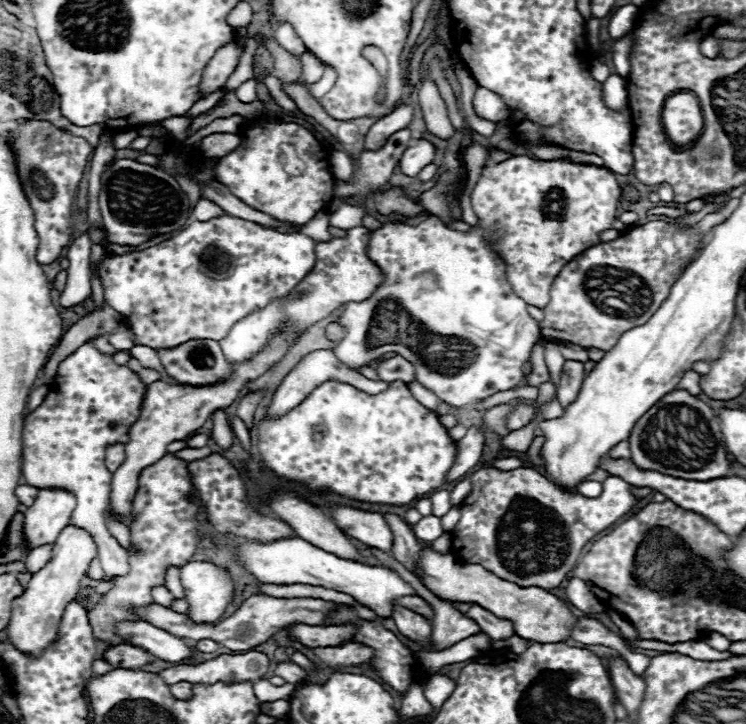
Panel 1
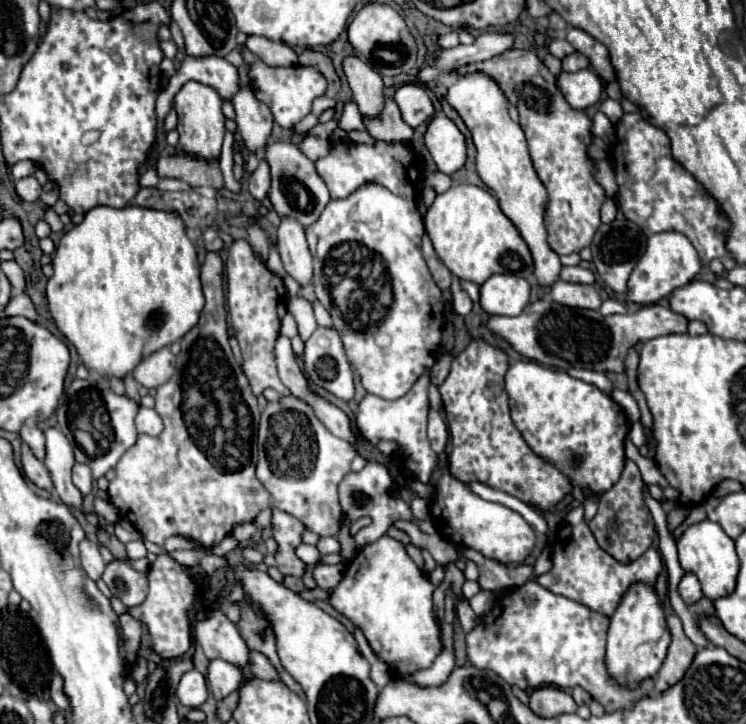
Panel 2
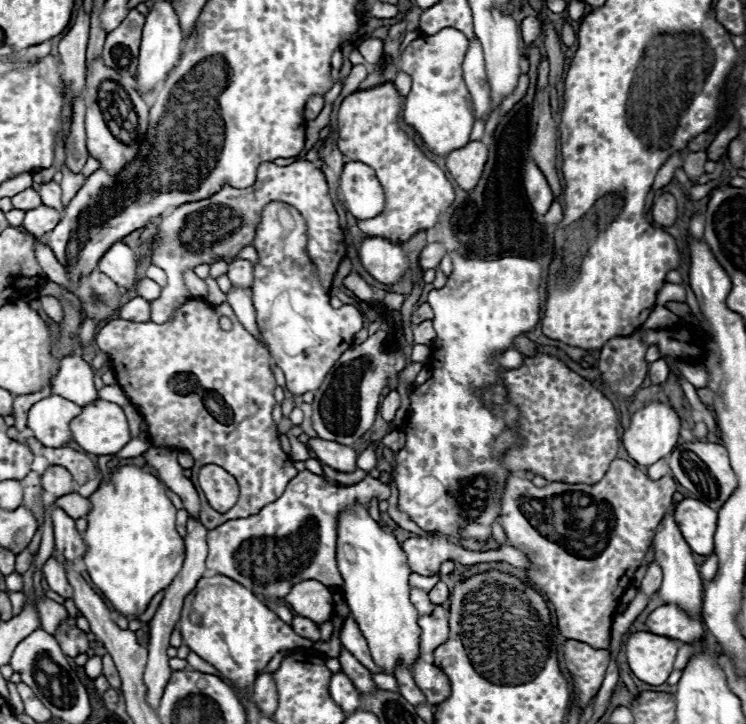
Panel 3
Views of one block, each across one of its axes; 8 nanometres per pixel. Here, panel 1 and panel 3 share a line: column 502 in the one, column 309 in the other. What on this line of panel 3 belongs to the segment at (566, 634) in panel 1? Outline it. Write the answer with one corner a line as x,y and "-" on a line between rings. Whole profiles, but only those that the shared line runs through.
304,580
292,586
290,594
286,596
286,602
298,616
310,618
318,626
328,622
334,612
330,590
316,580

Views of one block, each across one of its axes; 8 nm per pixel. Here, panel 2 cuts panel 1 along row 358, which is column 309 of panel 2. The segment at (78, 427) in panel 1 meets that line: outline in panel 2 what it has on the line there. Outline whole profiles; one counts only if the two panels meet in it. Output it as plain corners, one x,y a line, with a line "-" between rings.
256,60
254,64
250,64
248,78
250,78
250,88
252,88
254,96
270,108
270,112
274,116
274,122
280,124
282,128
292,128
306,114
310,114
314,98
324,96
326,86
328,86
324,74
320,74
320,70
316,70
316,66
274,68
274,66
264,64
262,60

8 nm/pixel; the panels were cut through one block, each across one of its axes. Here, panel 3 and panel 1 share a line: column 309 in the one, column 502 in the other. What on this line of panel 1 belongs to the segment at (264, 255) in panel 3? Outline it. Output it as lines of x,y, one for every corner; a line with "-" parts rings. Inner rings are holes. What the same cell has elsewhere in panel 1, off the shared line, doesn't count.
428,216
426,222
416,226
384,223
372,232
366,254
382,268
384,282
370,298
342,306
338,324
346,334
336,342
334,354
346,366
366,366
368,362
380,360
386,352
396,352
414,364
416,382
454,408
462,408
496,392
512,390
522,382
522,364
530,360
532,346
540,340
540,328
526,312
526,302
514,294
502,256
484,242
482,224
470,226
468,232
456,232
438,220
438,216
-
428,272
434,272
434,296
428,296
420,282
420,274

